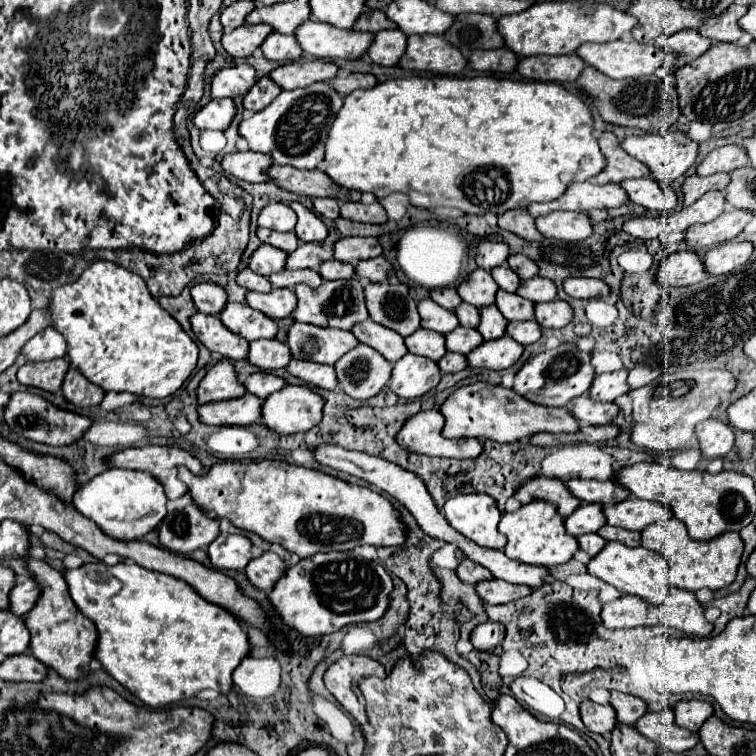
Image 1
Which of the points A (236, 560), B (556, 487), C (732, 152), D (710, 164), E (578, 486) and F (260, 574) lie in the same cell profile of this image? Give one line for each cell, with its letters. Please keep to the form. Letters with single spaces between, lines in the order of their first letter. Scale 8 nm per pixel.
A
B
C D
E
F

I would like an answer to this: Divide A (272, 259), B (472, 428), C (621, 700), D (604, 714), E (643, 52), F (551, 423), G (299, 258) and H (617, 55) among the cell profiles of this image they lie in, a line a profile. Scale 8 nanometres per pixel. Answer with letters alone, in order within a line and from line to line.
A
B F
C
D
E H
G

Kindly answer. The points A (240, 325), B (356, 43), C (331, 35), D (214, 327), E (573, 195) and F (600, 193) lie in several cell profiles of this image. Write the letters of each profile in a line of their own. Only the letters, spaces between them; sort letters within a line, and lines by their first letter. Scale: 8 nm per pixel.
A
B C
D
E F

